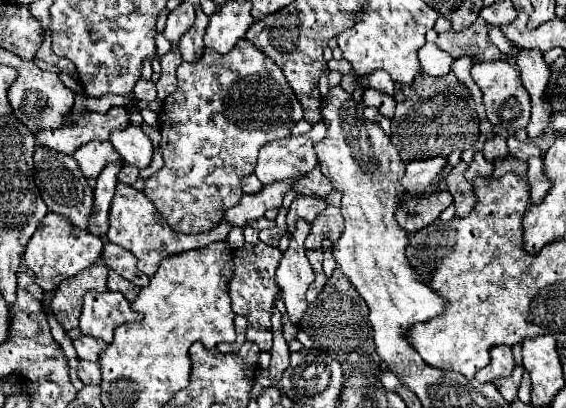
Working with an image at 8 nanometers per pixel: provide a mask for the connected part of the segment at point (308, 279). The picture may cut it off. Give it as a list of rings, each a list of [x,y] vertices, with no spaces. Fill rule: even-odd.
[[[298,219],[296,231],[290,237],[288,249],[282,253],[280,265],[276,269],[276,281],[280,287],[280,297],[284,299],[290,321],[300,321],[306,311],[306,291],[314,281],[314,271],[310,271],[310,263],[306,263],[304,241],[310,233],[310,225],[304,219]]]

